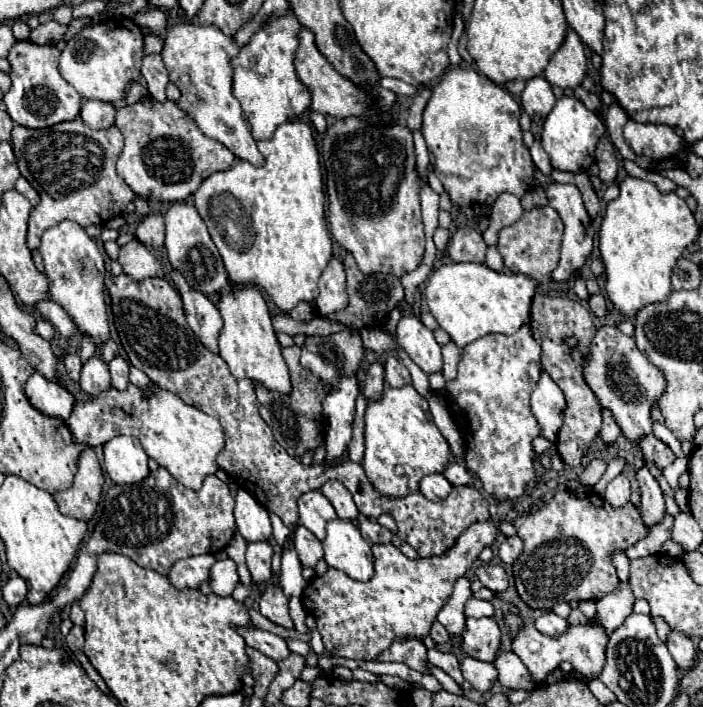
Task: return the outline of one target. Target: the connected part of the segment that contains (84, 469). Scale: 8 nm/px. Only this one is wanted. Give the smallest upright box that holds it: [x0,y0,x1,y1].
[54,449,104,521]

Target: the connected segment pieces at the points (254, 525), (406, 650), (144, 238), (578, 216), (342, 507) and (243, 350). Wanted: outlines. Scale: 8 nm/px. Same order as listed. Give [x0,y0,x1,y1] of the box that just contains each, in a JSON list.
[[234,489,272,541],[376,639,428,673],[136,213,164,249],[546,183,594,281],[320,481,358,525],[216,285,292,393]]

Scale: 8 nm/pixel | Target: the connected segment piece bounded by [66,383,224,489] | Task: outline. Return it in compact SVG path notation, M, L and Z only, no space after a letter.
M130 383L124 391L110 387L100 395L86 395L84 401L76 403L70 419L66 421L74 441L98 447L118 433L132 435L140 439L146 455L168 469L178 483L190 489L200 489L204 477L218 471L216 455L224 447L224 429L220 421L184 403L172 391L160 389L154 383L150 383L148 389L150 395L146 395L142 387Z

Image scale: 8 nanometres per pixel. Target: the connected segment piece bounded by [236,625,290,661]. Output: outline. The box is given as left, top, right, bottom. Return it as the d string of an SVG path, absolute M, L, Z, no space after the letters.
M240 625L236 629L244 637L246 645L258 649L260 653L268 655L274 661L280 661L280 659L284 659L284 657L290 655L290 651L286 647L286 641L280 639L278 635L272 635L268 631L262 631L262 629L254 627L254 625Z

